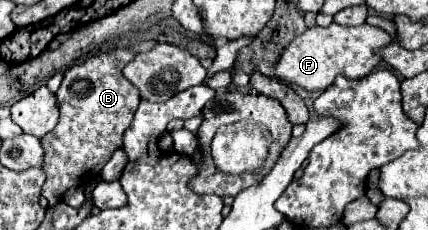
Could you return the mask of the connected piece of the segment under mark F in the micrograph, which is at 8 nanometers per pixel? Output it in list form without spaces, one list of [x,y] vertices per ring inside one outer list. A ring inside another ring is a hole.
[[[331,24],[327,28],[313,26],[301,36],[297,36],[281,54],[281,60],[275,68],[275,74],[291,84],[303,86],[305,90],[325,90],[327,86],[333,84],[333,80],[343,74],[349,78],[361,78],[367,76],[373,68],[381,64],[383,58],[375,54],[377,48],[385,46],[391,42],[389,32],[383,28],[375,28],[369,24],[359,24],[359,26],[341,26],[341,24]]]

